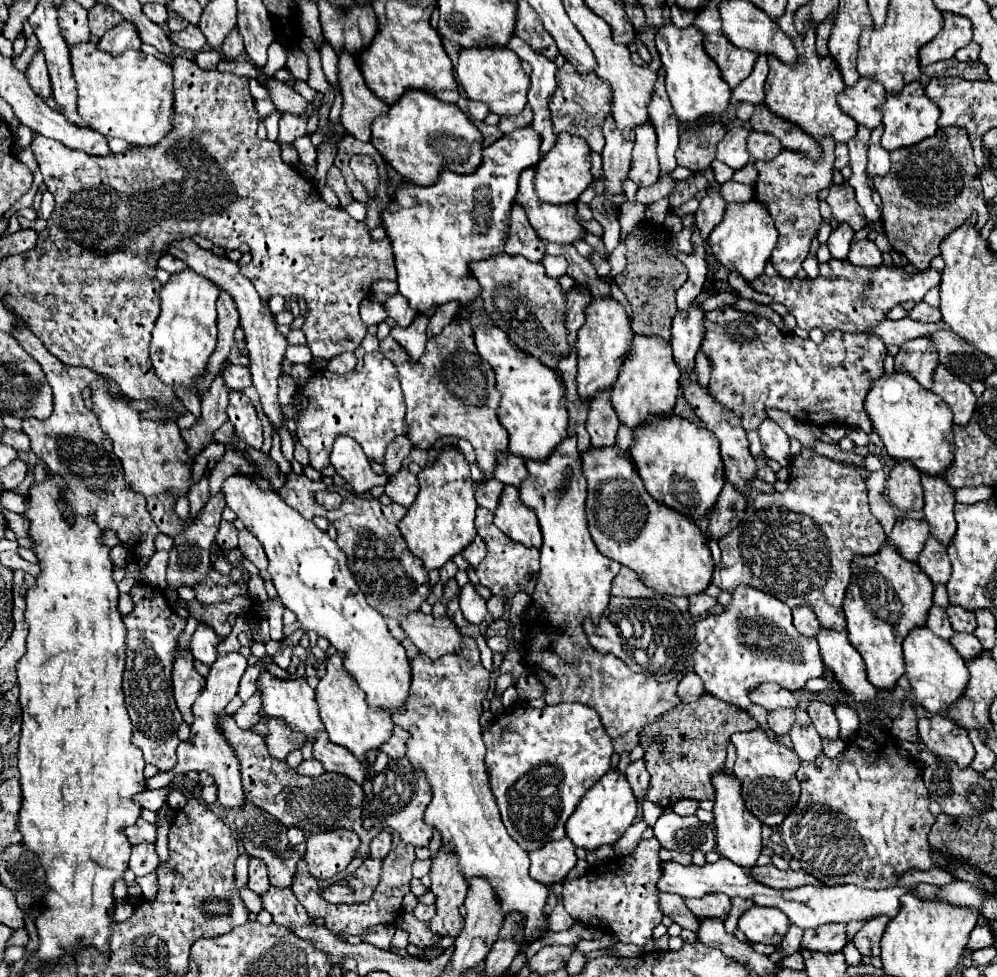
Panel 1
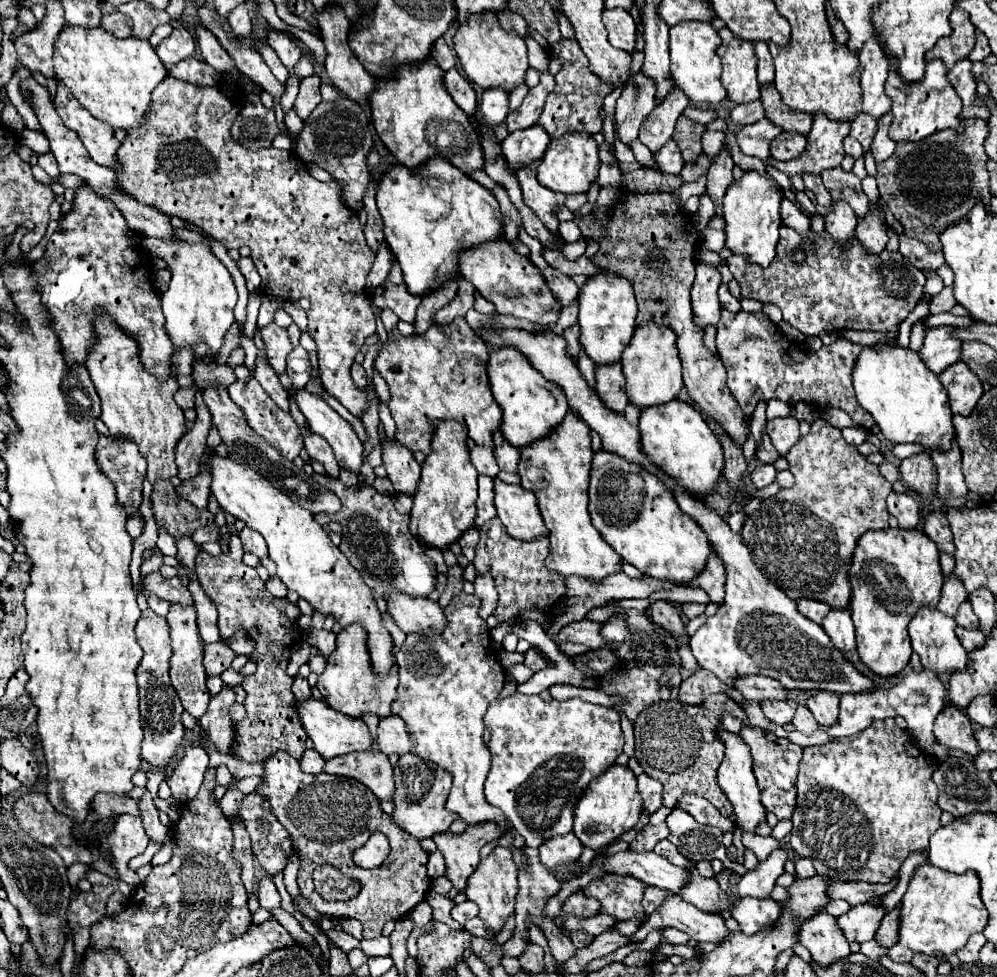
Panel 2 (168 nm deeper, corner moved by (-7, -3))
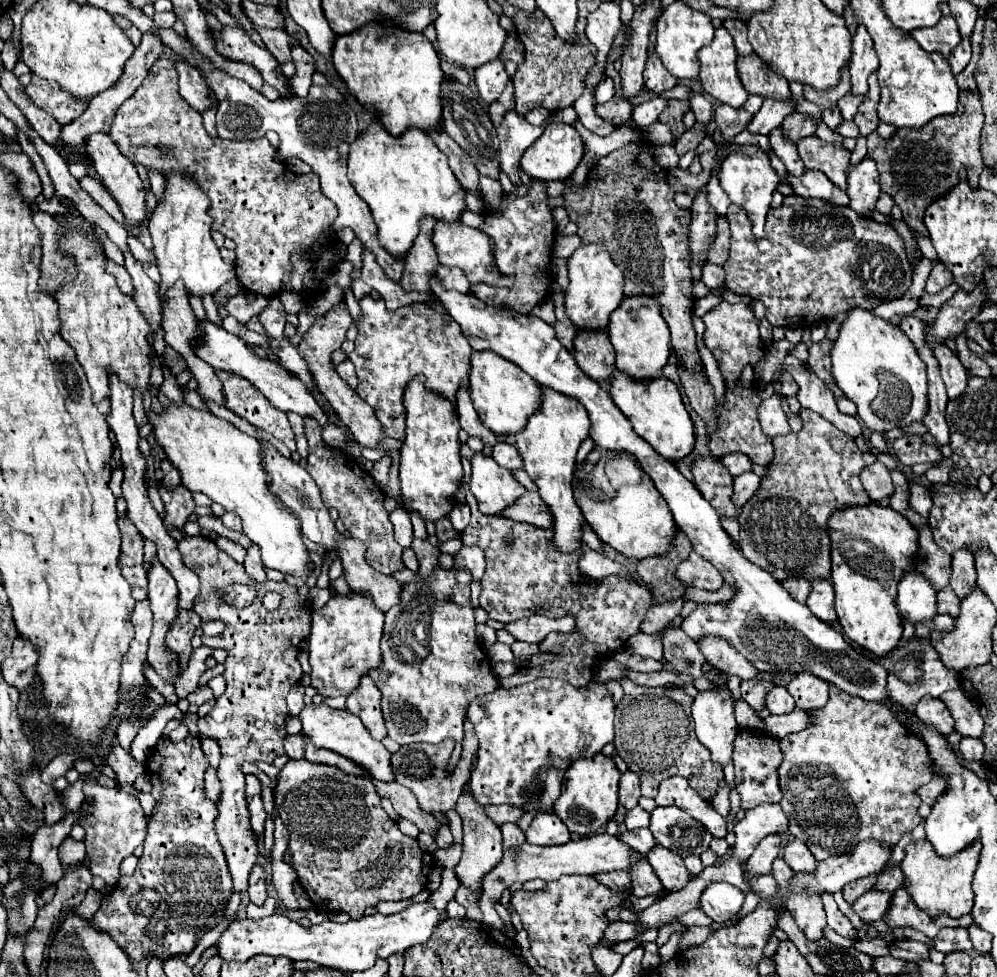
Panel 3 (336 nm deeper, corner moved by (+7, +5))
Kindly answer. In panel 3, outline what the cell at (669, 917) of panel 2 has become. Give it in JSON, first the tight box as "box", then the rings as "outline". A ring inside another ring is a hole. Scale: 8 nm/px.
{"box":[629,854,663,898],"outline":[[[633,854],[631,860],[635,864],[631,864],[629,868],[629,876],[631,876],[631,886],[633,886],[633,894],[635,896],[659,896],[663,898],[663,886],[657,880],[657,874],[653,872],[653,868],[647,864],[647,860],[643,860],[641,856]]]}

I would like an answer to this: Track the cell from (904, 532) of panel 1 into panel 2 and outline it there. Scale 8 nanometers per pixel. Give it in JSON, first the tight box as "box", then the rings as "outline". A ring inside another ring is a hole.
{"box":[887,494,919,530],"outline":[[[889,494],[887,498],[887,508],[893,516],[899,520],[899,528],[905,530],[915,530],[919,524],[919,504],[915,496],[909,494]]]}

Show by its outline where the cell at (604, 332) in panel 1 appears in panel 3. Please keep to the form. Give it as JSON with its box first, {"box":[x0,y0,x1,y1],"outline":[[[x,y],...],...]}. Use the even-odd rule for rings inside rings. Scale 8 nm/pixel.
{"box":[565,244,623,330],"outline":[[[581,244],[567,260],[569,286],[565,290],[565,310],[569,320],[579,330],[605,330],[609,314],[621,304],[623,296],[623,274],[611,260],[603,244]]]}

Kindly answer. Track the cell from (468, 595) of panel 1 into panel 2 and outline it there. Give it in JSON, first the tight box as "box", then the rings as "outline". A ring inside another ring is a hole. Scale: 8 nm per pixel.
{"box":[473,574,497,620],"outline":[[[477,574],[473,584],[475,584],[475,596],[481,600],[479,616],[487,620],[497,608],[497,590],[493,586],[493,578],[489,574]]]}

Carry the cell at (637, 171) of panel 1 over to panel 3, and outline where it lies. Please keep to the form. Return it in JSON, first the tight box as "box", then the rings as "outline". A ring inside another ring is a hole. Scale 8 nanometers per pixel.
{"box":[643,50,677,92],"outline":[[[649,50],[649,56],[647,56],[647,66],[645,66],[645,72],[643,72],[643,78],[645,78],[645,86],[653,92],[663,92],[663,90],[669,90],[677,84],[677,78],[671,76],[659,54],[655,50]]]}

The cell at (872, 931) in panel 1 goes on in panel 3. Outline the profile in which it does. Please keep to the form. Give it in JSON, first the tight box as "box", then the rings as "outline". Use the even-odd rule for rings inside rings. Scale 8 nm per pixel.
{"box":[885,890,973,938],"outline":[[[897,890],[893,894],[893,902],[891,902],[891,910],[885,918],[885,922],[891,926],[891,928],[915,928],[915,930],[921,930],[925,936],[929,938],[935,938],[935,934],[945,928],[945,926],[961,926],[961,928],[969,928],[973,924],[973,916],[967,914],[967,916],[961,916],[961,918],[951,918],[951,916],[937,916],[937,918],[931,918],[925,914],[925,910],[921,910],[911,894],[907,890]]]}

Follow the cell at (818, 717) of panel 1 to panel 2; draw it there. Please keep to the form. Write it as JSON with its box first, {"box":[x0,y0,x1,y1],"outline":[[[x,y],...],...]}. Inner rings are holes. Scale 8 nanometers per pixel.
{"box":[807,692,839,726],"outline":[[[817,692],[807,698],[807,708],[813,712],[821,726],[833,726],[839,718],[839,696],[829,692]]]}

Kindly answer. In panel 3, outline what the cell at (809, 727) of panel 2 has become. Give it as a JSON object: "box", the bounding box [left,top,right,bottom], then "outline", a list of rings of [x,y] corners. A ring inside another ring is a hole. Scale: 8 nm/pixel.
{"box":[765,686,795,714],"outline":[[[775,686],[765,694],[765,706],[771,714],[789,714],[795,708],[793,698],[783,686]]]}

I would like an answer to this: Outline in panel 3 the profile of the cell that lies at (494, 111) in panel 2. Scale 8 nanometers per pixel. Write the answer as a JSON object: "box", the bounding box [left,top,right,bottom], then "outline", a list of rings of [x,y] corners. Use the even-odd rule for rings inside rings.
{"box":[475,58,509,102],"outline":[[[499,58],[475,70],[475,84],[485,102],[497,100],[497,96],[501,96],[501,92],[505,90],[507,82],[509,82],[509,74],[505,72],[505,66]]]}

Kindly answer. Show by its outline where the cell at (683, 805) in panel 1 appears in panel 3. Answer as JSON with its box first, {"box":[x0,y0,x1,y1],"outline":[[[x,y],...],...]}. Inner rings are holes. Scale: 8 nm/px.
{"box":[655,776,725,838],"outline":[[[669,776],[661,782],[659,794],[655,796],[657,806],[677,806],[695,820],[699,820],[715,838],[725,838],[725,818],[715,812],[715,808],[701,798],[683,776]]]}

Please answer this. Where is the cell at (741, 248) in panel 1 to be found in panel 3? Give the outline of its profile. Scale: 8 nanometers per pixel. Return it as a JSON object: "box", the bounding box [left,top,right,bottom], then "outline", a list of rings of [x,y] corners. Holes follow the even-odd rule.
{"box":[719,144,781,236],"outline":[[[751,144],[739,146],[737,152],[731,152],[725,158],[719,180],[721,180],[721,188],[729,194],[733,204],[737,204],[739,208],[749,210],[749,220],[753,222],[753,234],[763,236],[765,216],[767,216],[767,212],[771,208],[771,194],[777,190],[777,186],[781,182],[775,168],[771,166],[769,154],[763,152],[759,146],[751,146]]]}

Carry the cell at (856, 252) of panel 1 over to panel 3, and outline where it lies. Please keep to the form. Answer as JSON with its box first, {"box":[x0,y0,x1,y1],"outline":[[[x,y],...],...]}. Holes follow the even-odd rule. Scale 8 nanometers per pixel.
{"box":[847,158,879,216],"outline":[[[863,158],[859,164],[849,166],[847,172],[847,194],[851,208],[863,216],[869,216],[879,198],[879,172],[871,158]]]}

